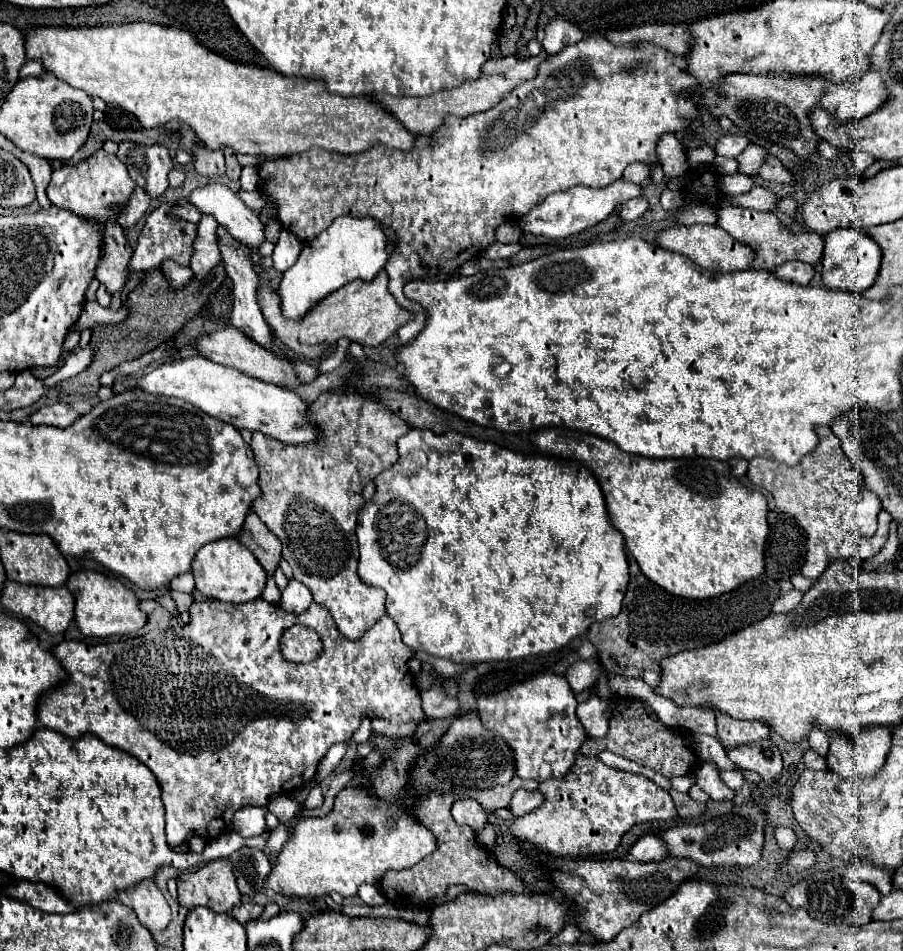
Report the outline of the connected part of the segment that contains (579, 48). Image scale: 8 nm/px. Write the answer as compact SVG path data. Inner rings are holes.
M590 34L584 36L578 44L568 46L566 50L548 56L540 66L538 66L538 76L518 84L508 96L504 96L494 108L484 110L484 112L476 112L464 118L456 118L456 116L448 116L444 118L442 126L438 126L432 134L416 134L416 146L410 150L398 150L398 148L390 148L390 146L372 146L360 154L338 154L338 152L328 152L322 148L310 148L306 152L294 154L292 158L286 160L278 160L278 162L262 162L258 166L260 170L260 190L266 196L272 196L274 202L278 204L278 220L282 222L282 226L286 230L290 230L292 234L296 234L304 244L312 242L322 230L326 230L332 220L336 216L374 216L380 222L392 226L396 230L396 234L400 236L400 244L396 246L394 254L390 256L388 264L386 264L386 272L390 276L388 282L388 290L392 292L392 296L398 300L398 304L404 309L414 314L413 320L407 322L398 330L398 336L402 345L408 344L421 332L424 328L428 315L420 304L412 300L408 300L402 294L402 286L410 280L416 278L426 278L426 276L446 276L452 274L456 268L460 268L466 260L478 256L486 246L490 246L494 242L494 230L496 226L500 226L502 222L508 220L508 216L516 216L520 218L522 214L526 214L528 210L532 210L532 206L536 206L536 202L542 202L546 196L550 196L552 192L560 192L560 190L568 190L576 184L580 186L588 186L588 188L606 188L608 184L616 182L624 168L632 162L648 162L654 164L652 170L652 179L655 183L660 183L664 179L664 172L660 166L660 160L656 156L656 142L660 140L662 134L676 134L680 130L684 130L692 120L696 120L700 116L700 106L696 106L696 102L690 98L698 88L698 80L694 76L690 76L686 72L686 60L682 56L676 56L660 46L648 44L648 42L640 42L640 44L626 44L626 46L616 46L612 44L608 38L600 36L600 34Z

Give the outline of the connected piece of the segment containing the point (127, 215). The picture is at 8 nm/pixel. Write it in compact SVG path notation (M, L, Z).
M136 188L134 194L132 194L132 198L130 198L130 202L128 202L128 208L126 208L124 214L120 214L120 218L118 218L118 220L120 220L120 226L122 226L124 230L134 228L134 224L142 218L142 214L148 210L148 206L150 206L148 194L144 194L144 190Z

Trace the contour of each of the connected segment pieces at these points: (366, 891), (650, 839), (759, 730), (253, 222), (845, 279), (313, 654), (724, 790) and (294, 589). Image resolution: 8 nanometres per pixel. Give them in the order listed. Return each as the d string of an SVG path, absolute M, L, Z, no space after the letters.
M362 884L358 888L358 898L368 906L380 906L386 902L386 896L382 894L382 890L378 886L372 886L372 884Z
M644 836L630 848L630 858L636 862L660 862L668 858L668 846L660 836Z
M716 714L716 726L718 726L716 738L724 746L724 750L754 744L768 738L768 726L764 726L764 722L740 722L724 718L724 714Z
M204 184L190 194L190 202L202 212L210 214L232 238L244 246L260 246L264 242L264 226L254 210L250 210L236 192L224 184Z
M846 226L830 230L824 236L824 258L822 258L822 280L832 290L850 290L850 292L864 292L870 288L880 270L882 250L872 238L868 236L864 226Z
M296 624L284 632L282 654L290 662L308 662L318 658L322 652L322 642L316 640L312 630Z
M706 762L696 772L696 784L712 798L712 800L734 800L736 792L730 790L718 776L718 766Z
M290 580L288 586L282 590L280 606L284 606L292 614L302 614L308 606L312 604L312 594L310 590L300 584L298 580Z

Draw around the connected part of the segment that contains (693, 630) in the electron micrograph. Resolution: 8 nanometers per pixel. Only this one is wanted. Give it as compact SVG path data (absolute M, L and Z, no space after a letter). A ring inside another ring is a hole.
M628 556L628 562L630 584L622 602L622 612L616 618L592 624L588 630L588 638L598 648L604 670L608 674L620 674L624 678L642 678L642 670L660 672L660 658L666 658L668 654L676 654L680 650L716 642L730 632L766 618L780 594L778 582L772 580L770 574L764 574L764 580L750 580L730 594L712 600L688 600L678 596L674 600L672 594L666 594L664 590L660 590L660 586L656 588L656 584L640 572L632 556Z

